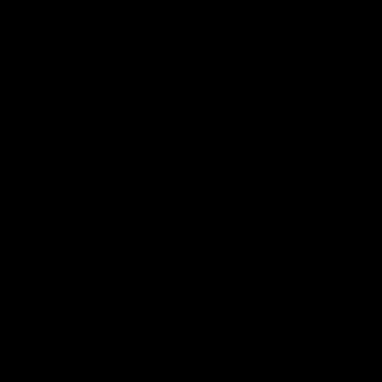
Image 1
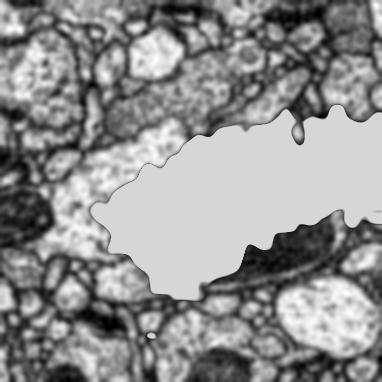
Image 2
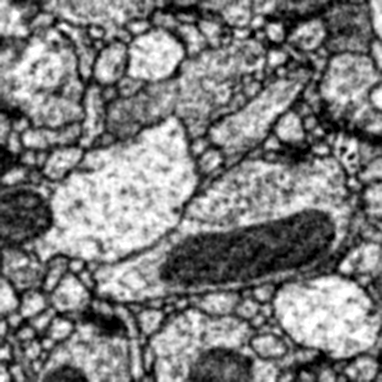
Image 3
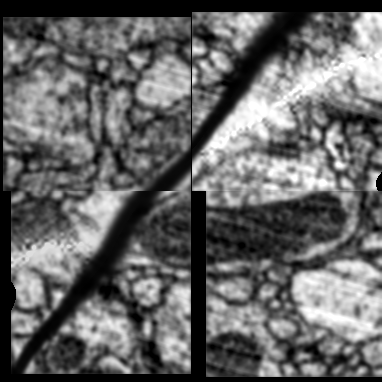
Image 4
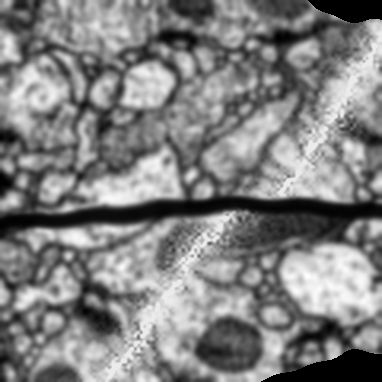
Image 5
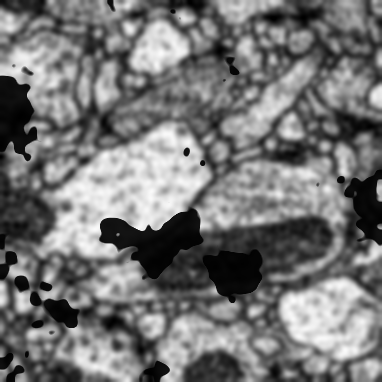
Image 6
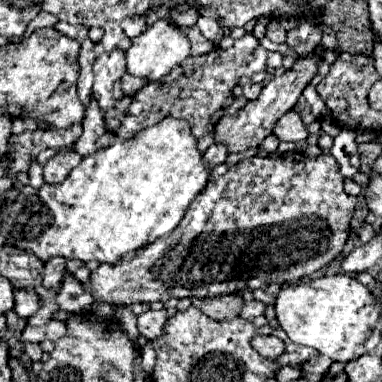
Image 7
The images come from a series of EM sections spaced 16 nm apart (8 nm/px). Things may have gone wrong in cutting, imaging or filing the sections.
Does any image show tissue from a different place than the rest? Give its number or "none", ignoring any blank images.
none

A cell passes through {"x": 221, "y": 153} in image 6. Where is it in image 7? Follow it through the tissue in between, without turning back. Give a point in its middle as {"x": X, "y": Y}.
{"x": 215, "y": 155}

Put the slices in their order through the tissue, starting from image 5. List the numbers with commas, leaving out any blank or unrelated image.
5, 3, 2, 7, 4, 6

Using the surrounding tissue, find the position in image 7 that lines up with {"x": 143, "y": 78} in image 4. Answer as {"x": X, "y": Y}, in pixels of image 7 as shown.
{"x": 136, "y": 45}

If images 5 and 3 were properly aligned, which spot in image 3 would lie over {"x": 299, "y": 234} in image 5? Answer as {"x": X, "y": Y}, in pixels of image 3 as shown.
{"x": 293, "y": 266}

